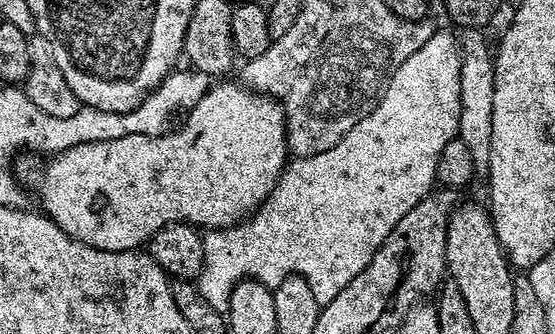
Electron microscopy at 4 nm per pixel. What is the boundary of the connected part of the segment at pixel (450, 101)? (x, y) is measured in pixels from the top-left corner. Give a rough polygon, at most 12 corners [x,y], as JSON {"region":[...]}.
{"region":[[456,35],[338,144],[203,234],[201,296],[299,274],[327,306],[436,185]]}

